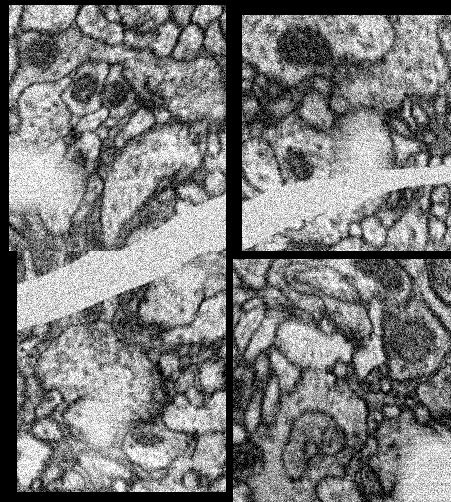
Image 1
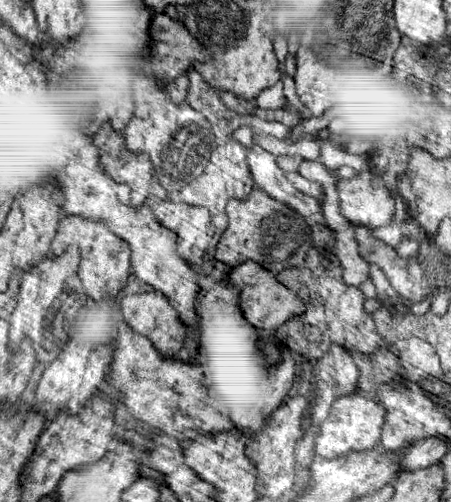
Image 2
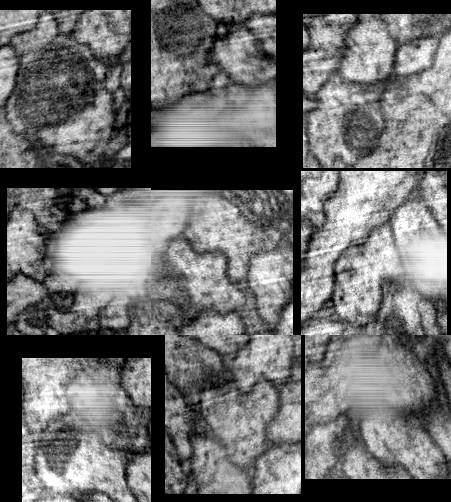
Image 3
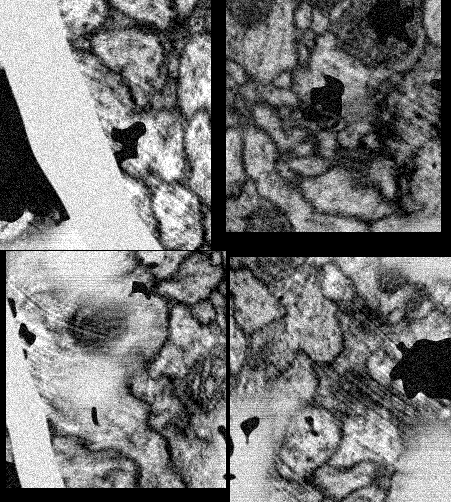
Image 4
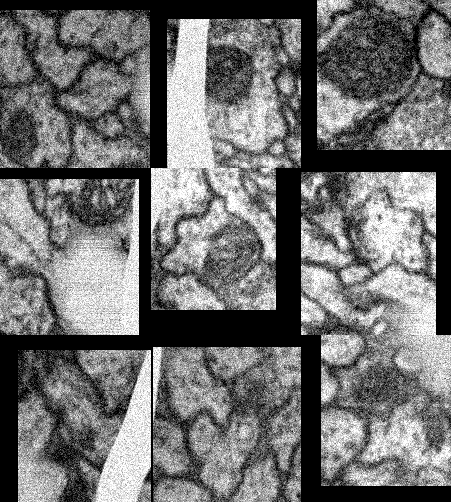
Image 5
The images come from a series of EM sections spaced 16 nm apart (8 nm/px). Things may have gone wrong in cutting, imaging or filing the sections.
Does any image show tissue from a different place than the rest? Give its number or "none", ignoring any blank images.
1

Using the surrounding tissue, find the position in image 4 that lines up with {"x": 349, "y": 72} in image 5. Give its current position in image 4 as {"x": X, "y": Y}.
{"x": 358, "y": 40}

